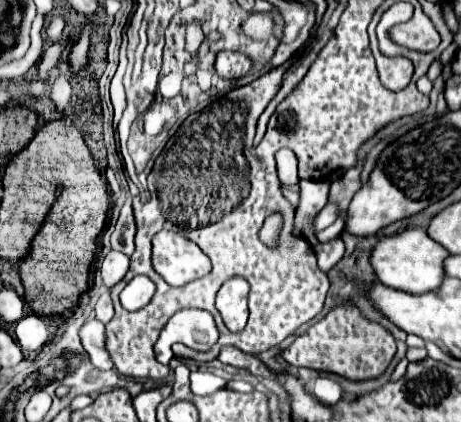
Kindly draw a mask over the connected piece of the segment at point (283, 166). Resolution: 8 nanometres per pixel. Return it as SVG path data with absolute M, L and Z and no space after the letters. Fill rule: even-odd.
M288 148L280 149L275 156L278 177L284 185L298 184L298 161L295 154Z

